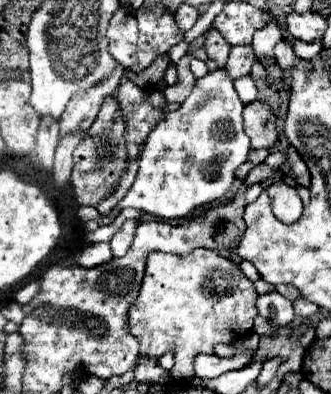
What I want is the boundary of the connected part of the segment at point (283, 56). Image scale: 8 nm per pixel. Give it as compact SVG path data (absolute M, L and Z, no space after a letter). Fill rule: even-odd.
M287 40L277 42L277 46L275 46L275 58L277 58L279 66L283 66L285 72L291 72L291 68L295 68L301 62L301 58L297 58L295 52L293 52L291 42L287 42Z

